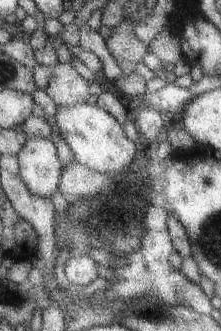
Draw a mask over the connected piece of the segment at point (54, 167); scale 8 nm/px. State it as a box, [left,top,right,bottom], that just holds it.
[17,138,65,198]

